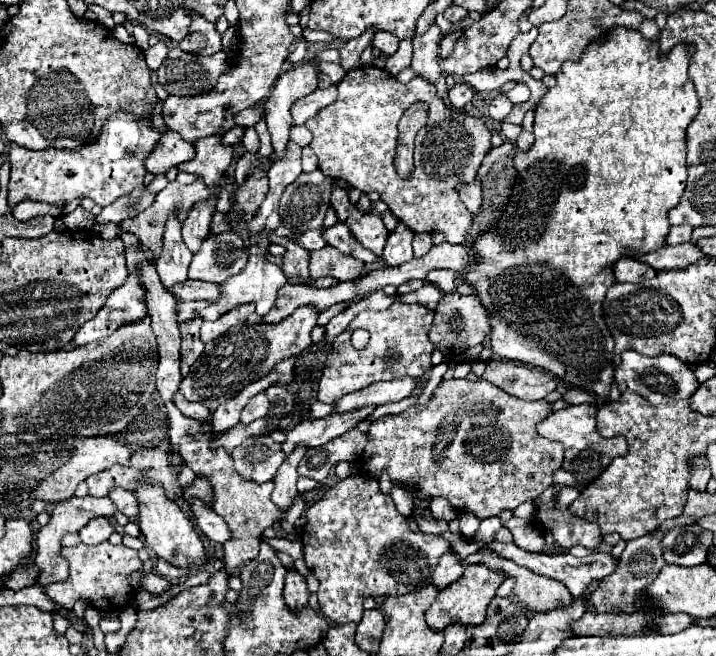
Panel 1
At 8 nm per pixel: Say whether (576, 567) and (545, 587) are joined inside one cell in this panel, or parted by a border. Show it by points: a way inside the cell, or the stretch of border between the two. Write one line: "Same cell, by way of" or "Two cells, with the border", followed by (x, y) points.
Two cells, with the border (490, 553), (513, 561), (519, 566), (524, 566), (535, 574), (561, 582), (572, 594), (572, 597)

